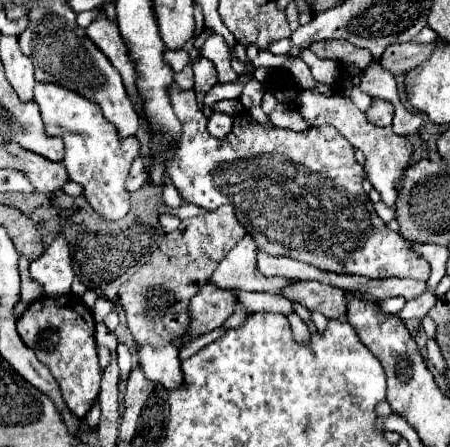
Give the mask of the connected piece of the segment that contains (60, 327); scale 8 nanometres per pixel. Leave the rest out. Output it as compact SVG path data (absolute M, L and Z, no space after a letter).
M65 294L59 298L39 298L17 320L17 332L23 342L35 352L35 356L51 370L61 386L63 400L73 410L73 414L83 418L93 406L101 382L95 344L95 318L87 310L83 300L75 294Z

